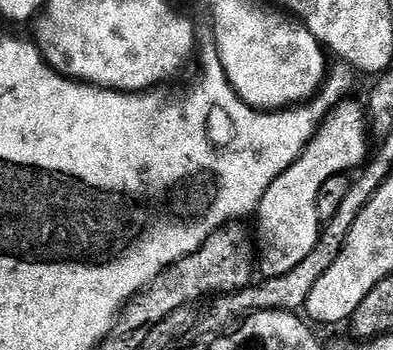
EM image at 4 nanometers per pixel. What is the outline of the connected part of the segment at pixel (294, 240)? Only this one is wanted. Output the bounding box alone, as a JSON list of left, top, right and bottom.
[257,98,369,277]

